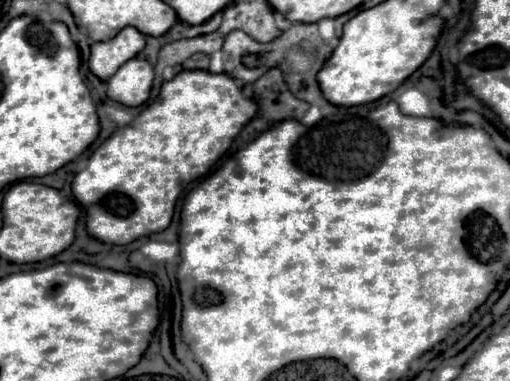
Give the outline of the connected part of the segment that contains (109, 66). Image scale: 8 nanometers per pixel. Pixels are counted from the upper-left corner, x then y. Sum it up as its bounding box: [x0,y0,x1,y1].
[89,28,145,80]

